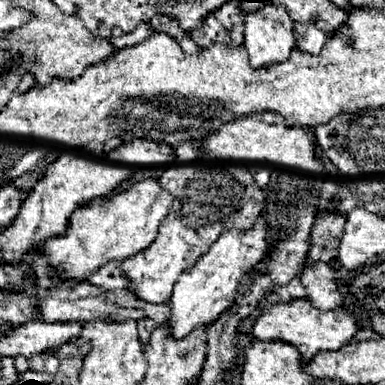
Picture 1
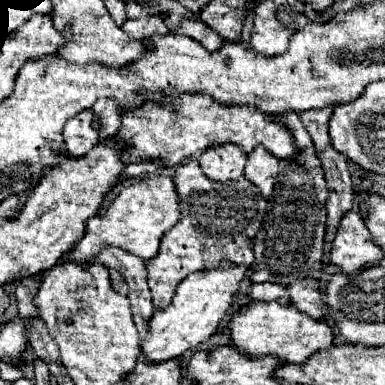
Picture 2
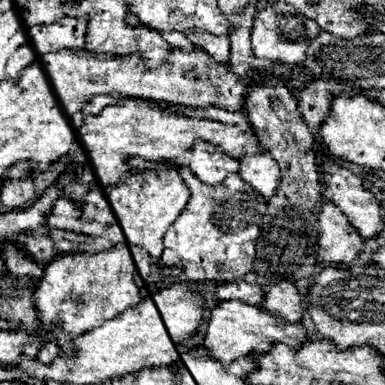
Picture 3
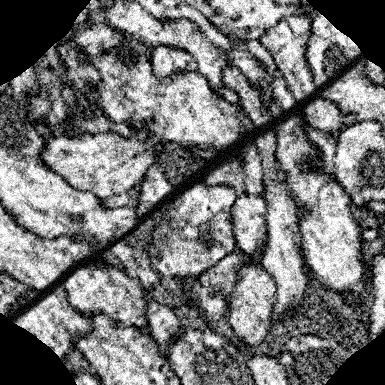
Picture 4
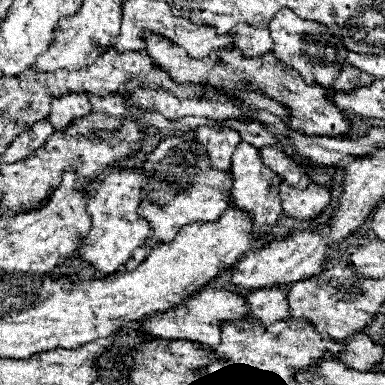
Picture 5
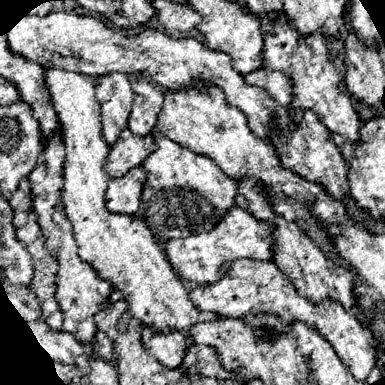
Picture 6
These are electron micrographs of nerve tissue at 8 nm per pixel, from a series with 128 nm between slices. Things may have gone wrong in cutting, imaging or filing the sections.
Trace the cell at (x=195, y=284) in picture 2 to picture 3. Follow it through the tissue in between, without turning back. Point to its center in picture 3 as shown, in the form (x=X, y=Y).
(x=153, y=335)

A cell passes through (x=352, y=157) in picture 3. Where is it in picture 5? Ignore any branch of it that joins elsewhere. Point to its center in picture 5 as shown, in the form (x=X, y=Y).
(x=314, y=115)

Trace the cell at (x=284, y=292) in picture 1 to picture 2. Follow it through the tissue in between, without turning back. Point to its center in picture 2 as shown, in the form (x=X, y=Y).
(x=259, y=292)

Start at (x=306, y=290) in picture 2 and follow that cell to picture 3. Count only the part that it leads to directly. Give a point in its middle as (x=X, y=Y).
(x=285, y=300)

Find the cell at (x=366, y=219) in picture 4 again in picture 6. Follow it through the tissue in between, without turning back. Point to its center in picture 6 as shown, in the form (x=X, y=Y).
(x=6, y=93)

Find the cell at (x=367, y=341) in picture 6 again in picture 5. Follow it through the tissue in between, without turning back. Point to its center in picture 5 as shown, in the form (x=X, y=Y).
(x=32, y=243)

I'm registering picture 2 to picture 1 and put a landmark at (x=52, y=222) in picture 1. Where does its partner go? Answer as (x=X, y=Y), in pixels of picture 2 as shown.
(x=50, y=238)

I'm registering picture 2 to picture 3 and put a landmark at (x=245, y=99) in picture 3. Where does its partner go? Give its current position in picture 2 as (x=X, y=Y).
(x=251, y=96)

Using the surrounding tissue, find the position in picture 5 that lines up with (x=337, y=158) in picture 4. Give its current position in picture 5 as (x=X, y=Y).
(x=275, y=61)

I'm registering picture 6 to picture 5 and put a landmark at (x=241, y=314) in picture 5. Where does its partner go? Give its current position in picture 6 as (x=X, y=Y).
(x=277, y=93)

